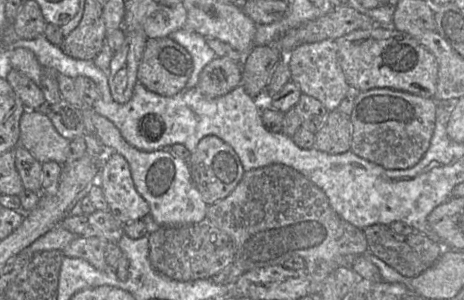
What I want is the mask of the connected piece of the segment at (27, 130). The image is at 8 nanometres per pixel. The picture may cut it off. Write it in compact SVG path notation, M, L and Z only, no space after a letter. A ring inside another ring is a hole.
M25 110L20 118L19 144L41 164L54 161L64 165L70 141L56 131L46 114Z

